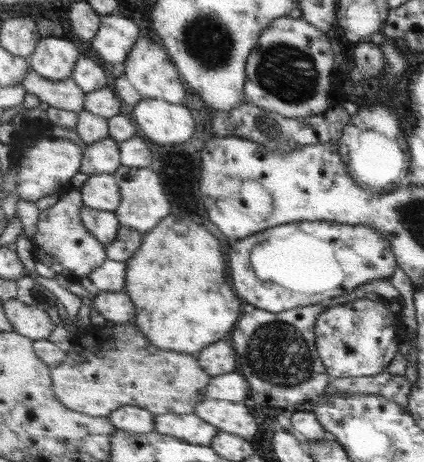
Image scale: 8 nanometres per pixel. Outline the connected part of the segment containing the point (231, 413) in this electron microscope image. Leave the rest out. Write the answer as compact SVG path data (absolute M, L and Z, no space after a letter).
M202 400L194 406L192 414L196 414L200 420L216 428L218 432L228 432L232 436L240 436L244 440L252 438L258 430L256 420L250 416L248 408L226 400Z

